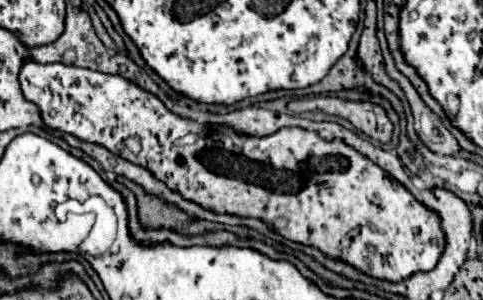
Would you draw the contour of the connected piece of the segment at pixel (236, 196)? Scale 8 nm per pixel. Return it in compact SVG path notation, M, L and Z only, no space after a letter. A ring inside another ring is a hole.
M23 63L21 71L19 71L19 83L21 83L21 89L23 89L23 97L39 107L43 123L47 127L51 127L55 131L63 131L63 133L75 135L81 141L89 141L89 143L97 143L97 145L107 147L111 153L117 153L123 159L127 159L127 161L131 161L135 165L145 167L147 171L153 173L155 179L163 181L171 191L181 193L183 199L193 201L193 203L201 205L203 209L209 209L213 213L229 213L229 215L237 215L237 217L255 217L255 219L261 219L263 223L269 225L269 229L273 229L281 237L285 237L285 239L289 239L293 243L303 243L303 245L317 247L323 255L327 255L331 259L337 259L337 261L343 261L347 265L353 265L355 269L359 269L361 273L365 273L369 277L385 279L385 281L391 281L391 283L399 283L399 281L411 277L417 271L431 271L437 265L437 261L439 261L439 257L443 253L445 239L443 239L441 221L439 221L437 213L427 211L417 199L413 199L413 195L401 183L397 183L395 179L391 179L387 173L383 173L381 167L377 167L367 157L363 157L361 153L357 153L353 147L345 145L339 139L325 141L317 133L305 131L305 129L299 129L299 127L285 127L285 129L279 129L277 133L273 133L269 137L247 137L247 135L235 133L229 127L209 127L207 129L201 123L195 123L191 119L183 119L183 117L171 113L153 93L139 89L135 83L127 81L121 75L105 75L105 73L99 73L99 71L89 71L89 69L75 67L75 65L69 67L69 65Z

